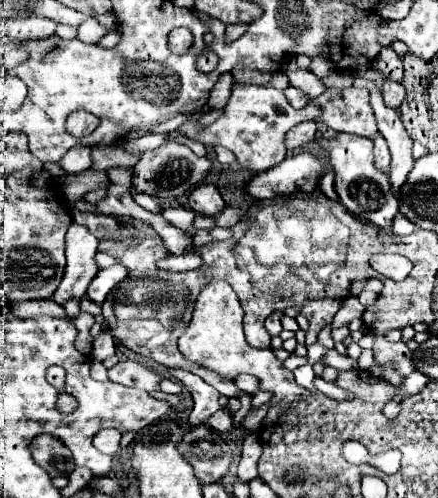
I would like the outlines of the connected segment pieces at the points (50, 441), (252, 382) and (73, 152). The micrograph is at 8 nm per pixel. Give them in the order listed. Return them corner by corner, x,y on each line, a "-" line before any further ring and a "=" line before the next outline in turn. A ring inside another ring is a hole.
39,435
31,441
33,459
51,475
69,475
73,471
73,457
71,451
51,435
=
237,375
235,385
241,387
241,391
245,391
245,393
255,393
255,391
259,391
259,387
257,387
257,379
251,377
251,375
=
85,145
71,147
65,157
57,163
65,173
79,173
91,167
91,149

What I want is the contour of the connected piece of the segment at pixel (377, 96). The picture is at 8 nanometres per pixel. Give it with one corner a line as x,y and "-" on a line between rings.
381,89
371,91
371,105
373,105
375,117
377,117
377,127
379,127
381,135
387,139
387,145
391,151
389,179
391,179
393,191
399,193
403,183
407,181
409,171
413,169
413,155
411,155
413,139
405,131
399,113
383,103

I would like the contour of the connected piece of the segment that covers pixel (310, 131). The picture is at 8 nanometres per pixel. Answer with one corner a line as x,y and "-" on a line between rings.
315,121
299,123
299,125
295,125
295,127
289,131
285,145
287,145
289,151
293,151
293,149
297,149
297,147
309,143
309,141
313,141
313,139
315,139
315,133
317,133
317,123
315,123

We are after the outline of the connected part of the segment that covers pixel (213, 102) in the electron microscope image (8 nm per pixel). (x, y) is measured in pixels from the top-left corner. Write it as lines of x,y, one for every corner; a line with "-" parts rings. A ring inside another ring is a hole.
231,73
221,75
219,81
215,83
215,87
211,89
207,107
209,109
225,109
229,97
231,97
231,89
233,89
233,77
231,77

